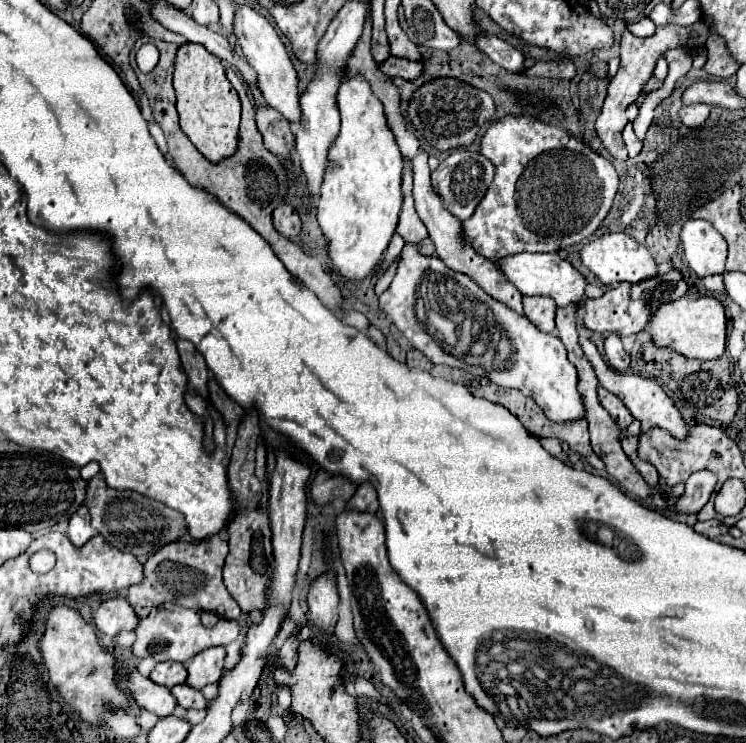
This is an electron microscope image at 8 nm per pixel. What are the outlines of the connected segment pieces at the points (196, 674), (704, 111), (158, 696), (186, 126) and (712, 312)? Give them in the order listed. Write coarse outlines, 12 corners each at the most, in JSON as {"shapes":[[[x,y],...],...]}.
{"shapes":[[[225,648],[193,656],[185,684],[201,690],[223,676]],[[683,106],[679,118],[695,128],[707,120],[711,106]],[[137,670],[127,690],[139,708],[169,716],[177,706],[171,690]],[[181,46],[181,130],[213,164],[239,144],[241,102],[219,58]],[[711,296],[661,304],[647,324],[659,348],[713,360],[725,308]]]}

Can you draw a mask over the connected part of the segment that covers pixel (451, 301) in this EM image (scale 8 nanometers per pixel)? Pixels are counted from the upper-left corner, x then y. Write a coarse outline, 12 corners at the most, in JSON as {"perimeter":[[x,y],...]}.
{"perimeter":[[403,248],[379,308],[433,364],[585,418],[559,336]]}

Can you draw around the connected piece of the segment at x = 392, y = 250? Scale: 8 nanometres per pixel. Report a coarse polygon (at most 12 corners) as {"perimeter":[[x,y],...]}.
{"perimeter":[[394,234],[379,267],[378,278],[401,253],[405,242]]}

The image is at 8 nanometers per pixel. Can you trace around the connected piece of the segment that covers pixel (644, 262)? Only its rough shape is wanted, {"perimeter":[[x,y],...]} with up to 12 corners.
{"perimeter":[[623,232],[585,244],[581,260],[607,286],[659,274]]}

